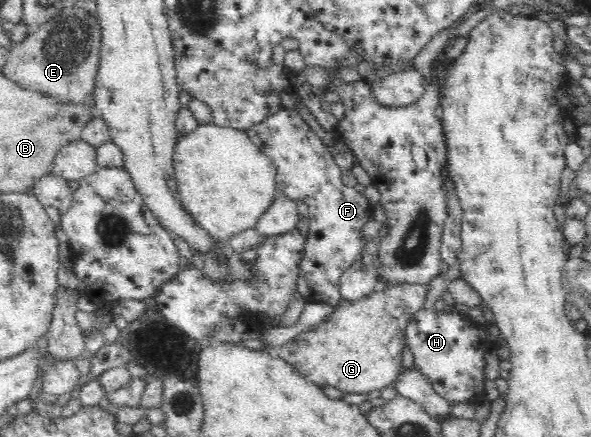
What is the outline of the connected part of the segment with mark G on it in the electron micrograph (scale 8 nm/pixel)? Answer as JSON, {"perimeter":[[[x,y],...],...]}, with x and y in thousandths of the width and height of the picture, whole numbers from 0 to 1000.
{"perimeter":[[[684,648],[635,659],[631,670],[604,689],[579,686],[541,741],[506,760],[492,780],[474,792],[470,819],[491,831],[499,849],[541,888],[569,886],[582,899],[623,902],[624,895],[645,895],[651,886],[667,883],[679,849],[687,744],[699,719],[716,707],[723,670],[723,650]]]}

